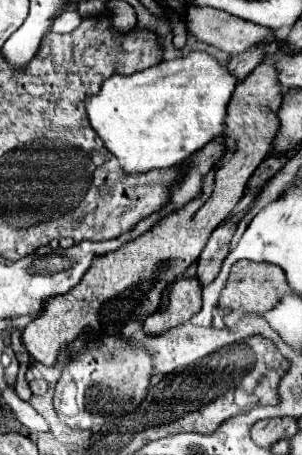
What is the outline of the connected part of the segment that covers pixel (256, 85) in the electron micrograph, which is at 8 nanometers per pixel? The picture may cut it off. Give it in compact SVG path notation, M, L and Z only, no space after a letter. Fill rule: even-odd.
M267 58L243 82L237 84L231 96L225 118L227 130L223 136L229 148L227 158L223 158L225 162L219 162L217 168L203 180L201 196L185 204L181 210L173 210L161 218L153 226L155 230L145 232L115 252L95 258L93 266L77 288L45 300L41 314L27 324L21 334L21 340L35 362L55 366L59 352L75 342L85 328L91 328L91 336L85 336L85 342L95 344L105 332L125 326L129 318L141 318L143 314L149 316L159 308L163 290L175 282L175 278L183 278L185 270L199 260L211 232L231 214L245 192L249 176L263 162L263 158L267 158L271 142L279 130L279 120L275 116L279 106L281 86L277 82L277 70L273 66L273 58ZM163 242L169 242L169 258L163 258Z

